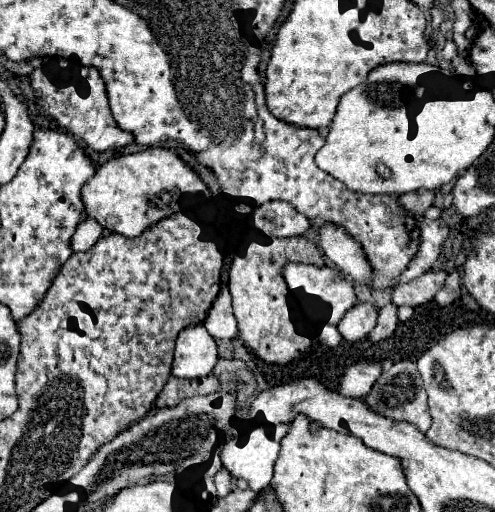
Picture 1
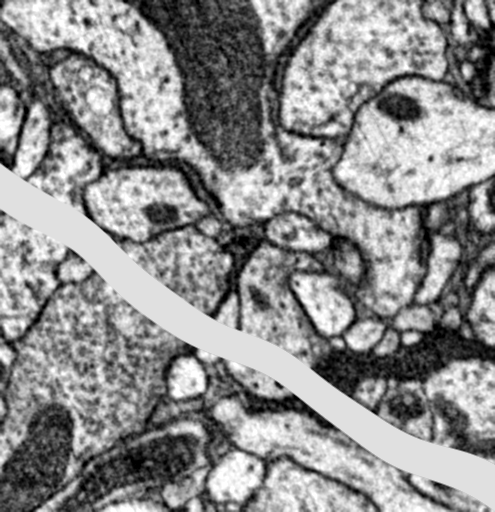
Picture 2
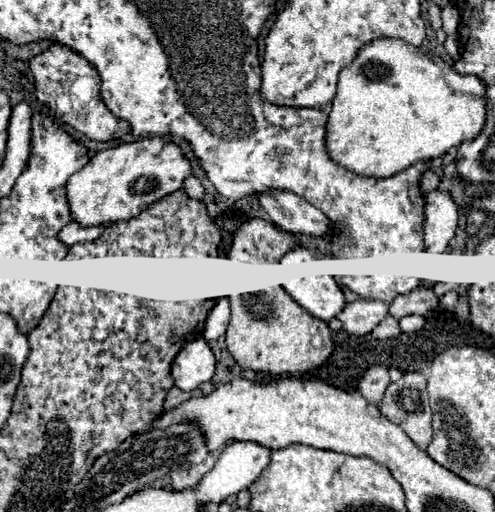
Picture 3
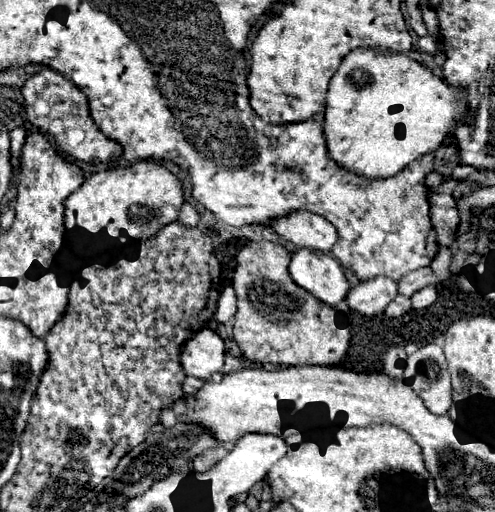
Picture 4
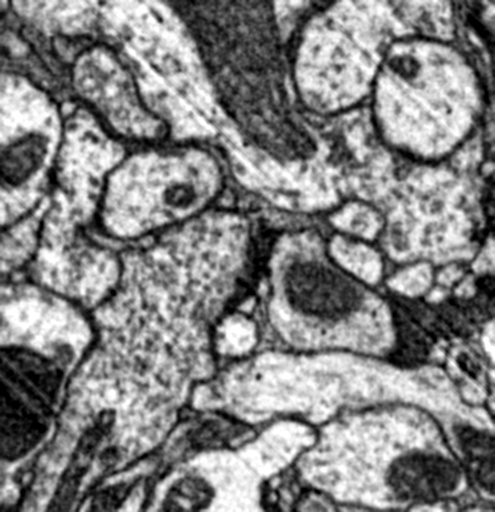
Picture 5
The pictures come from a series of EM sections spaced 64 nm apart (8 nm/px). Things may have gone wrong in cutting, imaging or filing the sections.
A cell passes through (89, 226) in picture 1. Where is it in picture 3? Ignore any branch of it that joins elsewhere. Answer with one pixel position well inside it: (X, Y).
(71, 235)

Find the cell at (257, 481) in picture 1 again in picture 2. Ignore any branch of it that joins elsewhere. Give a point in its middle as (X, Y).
(236, 478)

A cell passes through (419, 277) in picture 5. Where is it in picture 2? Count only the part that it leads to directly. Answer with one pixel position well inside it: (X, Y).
(364, 335)

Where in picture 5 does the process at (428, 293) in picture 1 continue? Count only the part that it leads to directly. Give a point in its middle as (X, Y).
(448, 276)

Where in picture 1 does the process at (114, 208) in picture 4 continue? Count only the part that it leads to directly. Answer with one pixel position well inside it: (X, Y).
(127, 195)

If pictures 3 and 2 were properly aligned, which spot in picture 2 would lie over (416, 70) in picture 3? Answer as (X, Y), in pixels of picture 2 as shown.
(434, 106)

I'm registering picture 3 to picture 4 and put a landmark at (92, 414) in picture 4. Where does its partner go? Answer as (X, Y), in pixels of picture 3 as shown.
(73, 415)

